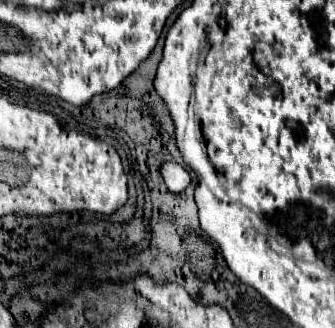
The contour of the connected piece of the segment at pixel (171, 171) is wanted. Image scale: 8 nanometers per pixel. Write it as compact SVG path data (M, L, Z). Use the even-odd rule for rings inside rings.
M164 163L162 165L162 177L164 177L166 187L172 193L184 193L186 187L192 183L190 173L184 167L180 167L178 163Z

